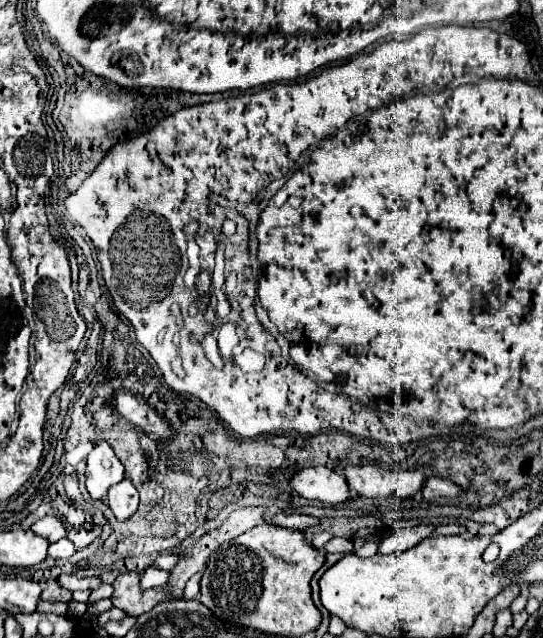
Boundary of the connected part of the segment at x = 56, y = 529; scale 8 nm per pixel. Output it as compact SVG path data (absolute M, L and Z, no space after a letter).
M43 517L43 519L39 519L39 521L35 521L31 525L31 529L39 537L45 537L49 543L55 543L55 541L59 541L59 539L65 537L65 529L63 529L61 521L55 519L55 517Z

